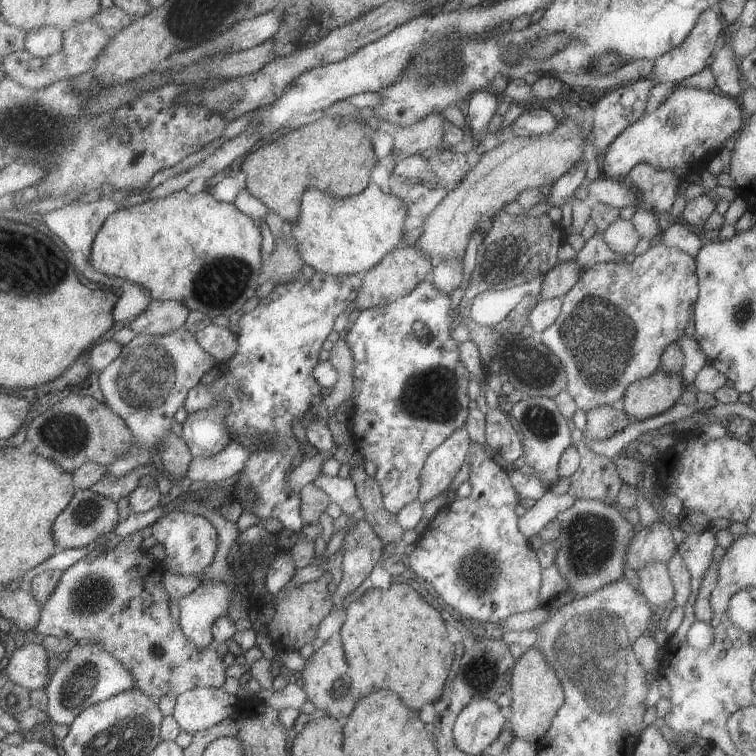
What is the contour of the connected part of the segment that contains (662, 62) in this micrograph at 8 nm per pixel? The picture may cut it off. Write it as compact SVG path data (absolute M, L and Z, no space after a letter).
M706 8L703 12L700 12L694 27L683 39L683 42L654 60L650 79L653 79L656 84L678 83L683 78L697 74L706 65L705 60L708 56L711 56L711 52L717 43L717 36L724 31L725 27L723 17L716 8Z

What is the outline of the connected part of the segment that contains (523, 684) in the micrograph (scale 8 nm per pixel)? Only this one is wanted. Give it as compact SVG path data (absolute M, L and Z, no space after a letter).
M535 646L523 651L515 661L510 677L513 696L509 724L514 737L538 743L547 732L551 719L563 704L564 692L554 670L547 664L543 653Z

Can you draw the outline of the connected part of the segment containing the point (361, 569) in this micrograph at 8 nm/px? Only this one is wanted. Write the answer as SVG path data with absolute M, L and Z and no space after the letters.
M341 514L335 520L335 525L344 533L343 548L345 549L345 558L343 573L338 577L338 588L334 593L334 603L336 606L345 605L346 598L352 592L355 592L369 576L373 574L377 563L383 560L384 540L376 533L370 521L364 520L361 514L347 515Z

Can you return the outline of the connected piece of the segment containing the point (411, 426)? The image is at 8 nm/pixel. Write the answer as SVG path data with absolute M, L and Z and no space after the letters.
M423 282L411 294L395 300L395 302L379 305L375 308L365 309L358 316L357 320L347 331L345 338L348 340L349 346L353 351L355 357L355 366L353 369L354 378L354 394L356 397L356 406L348 409L348 418L353 418L354 424L352 426L346 425L348 430L351 430L355 436L359 437L359 449L349 447L342 447L342 452L335 454L342 460L337 460L340 464L347 464L352 467L363 467L365 460L372 461L377 466L376 479L381 483L381 488L384 494L384 505L389 512L398 515L403 508L409 503L419 498L422 487L422 472L424 471L425 463L428 462L429 456L432 452L452 434L453 431L464 426L467 416L467 404L469 404L469 396L467 396L467 376L469 372L459 358L457 358L457 342L449 336L451 334L451 308L449 308L449 295L440 291L434 282Z

